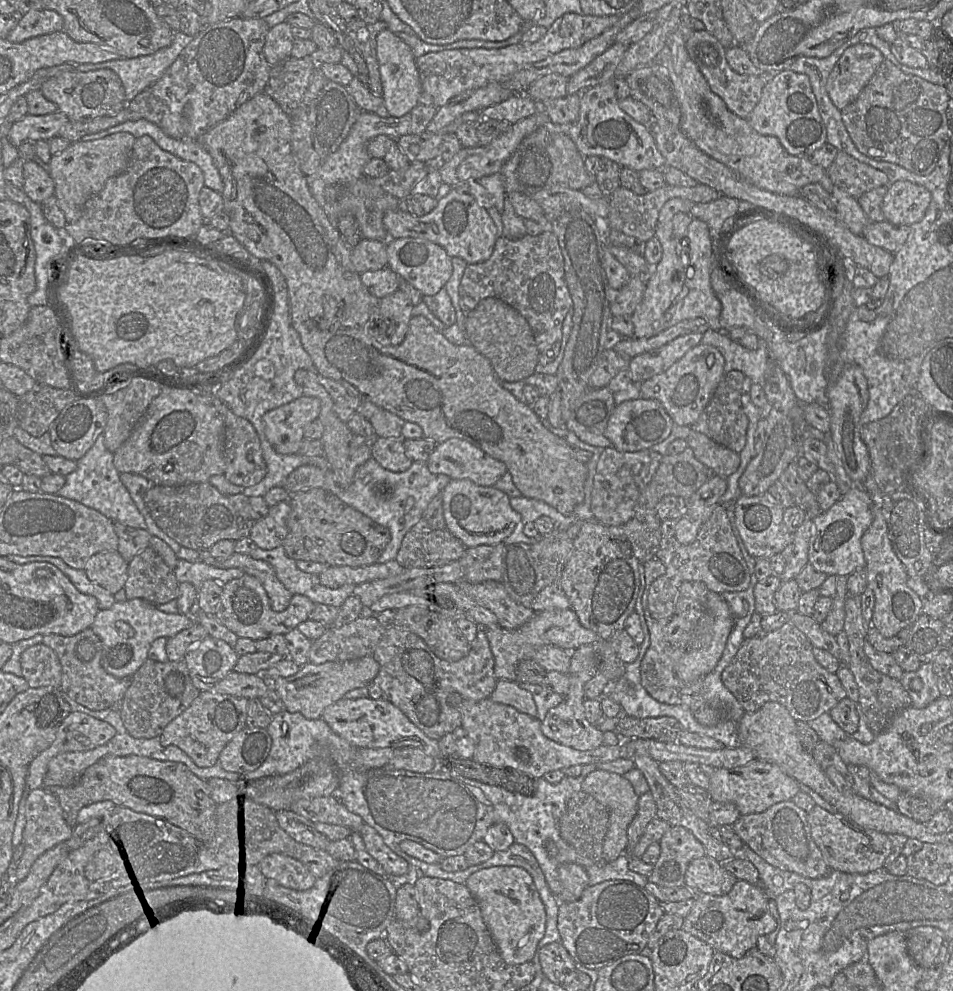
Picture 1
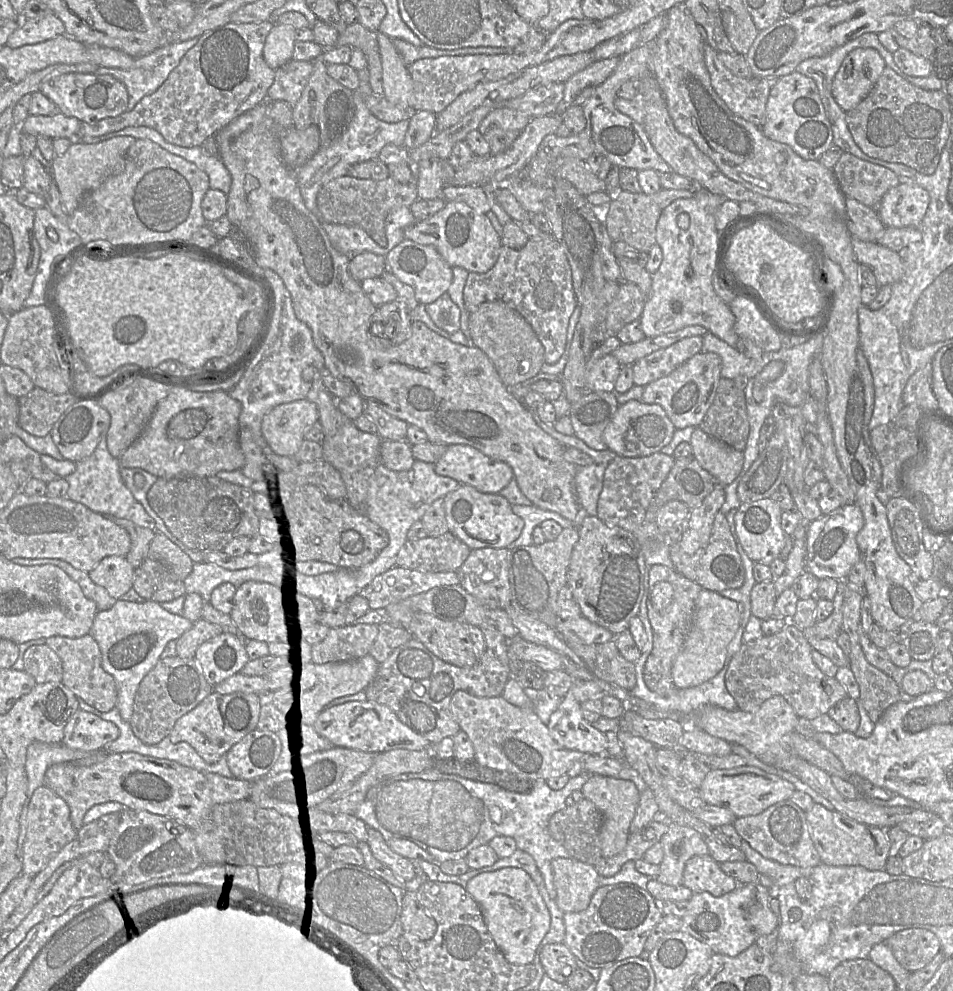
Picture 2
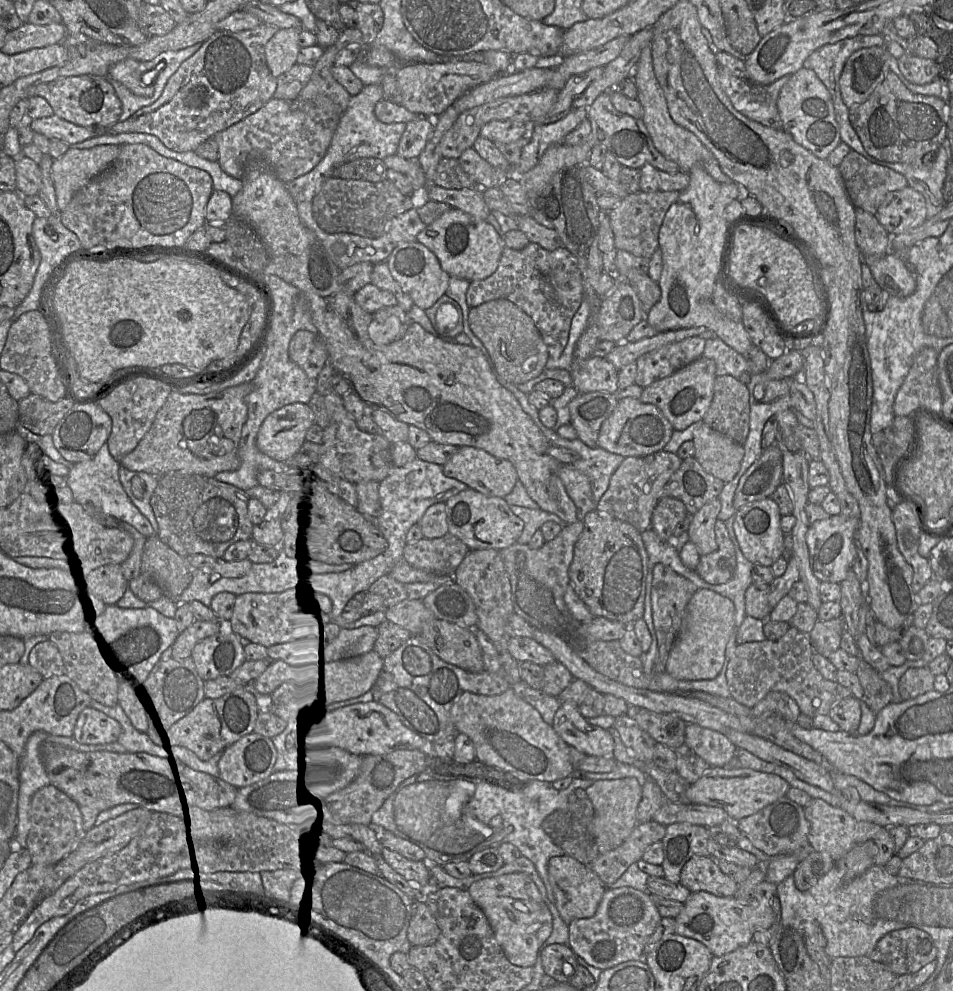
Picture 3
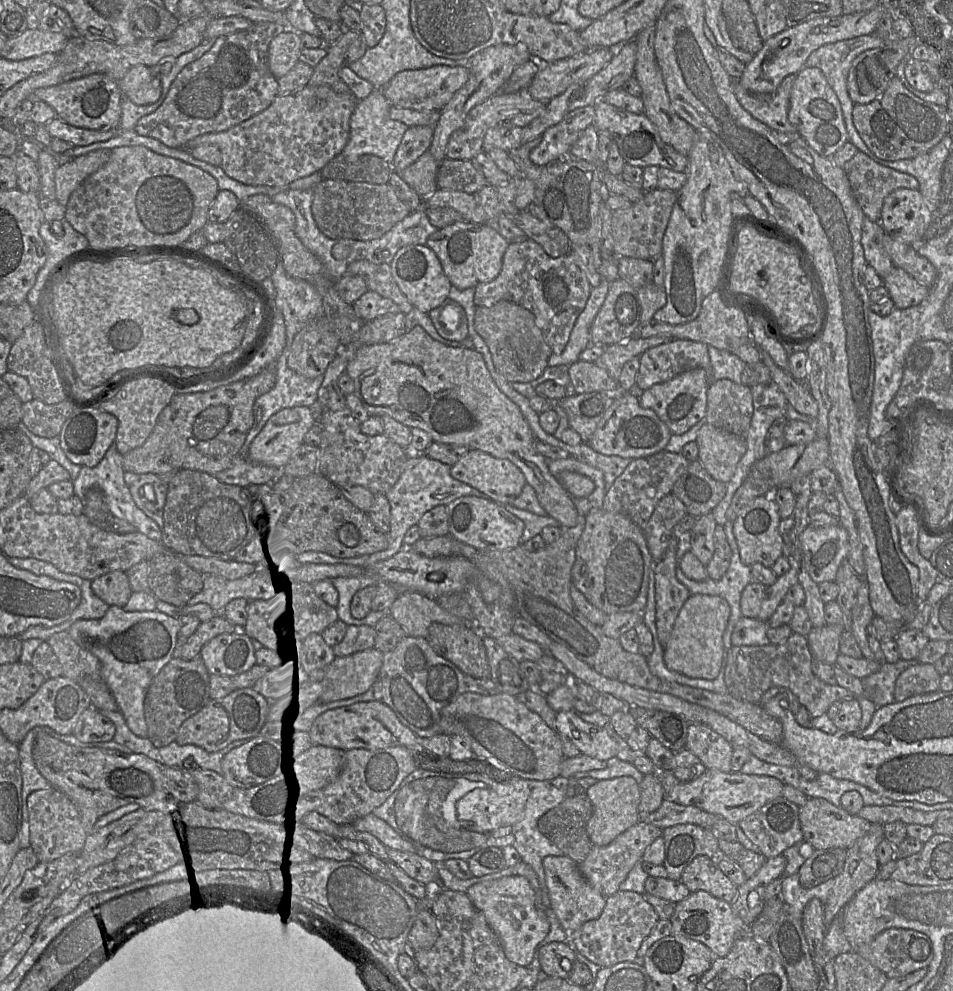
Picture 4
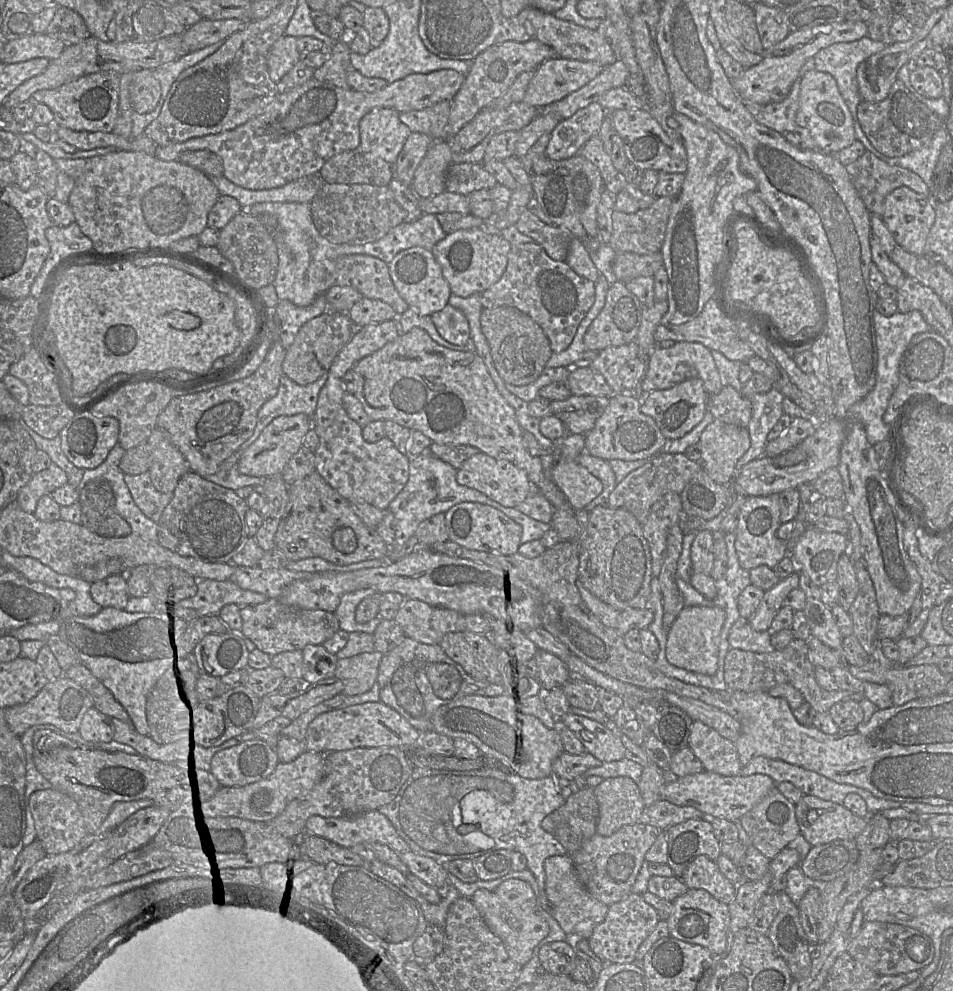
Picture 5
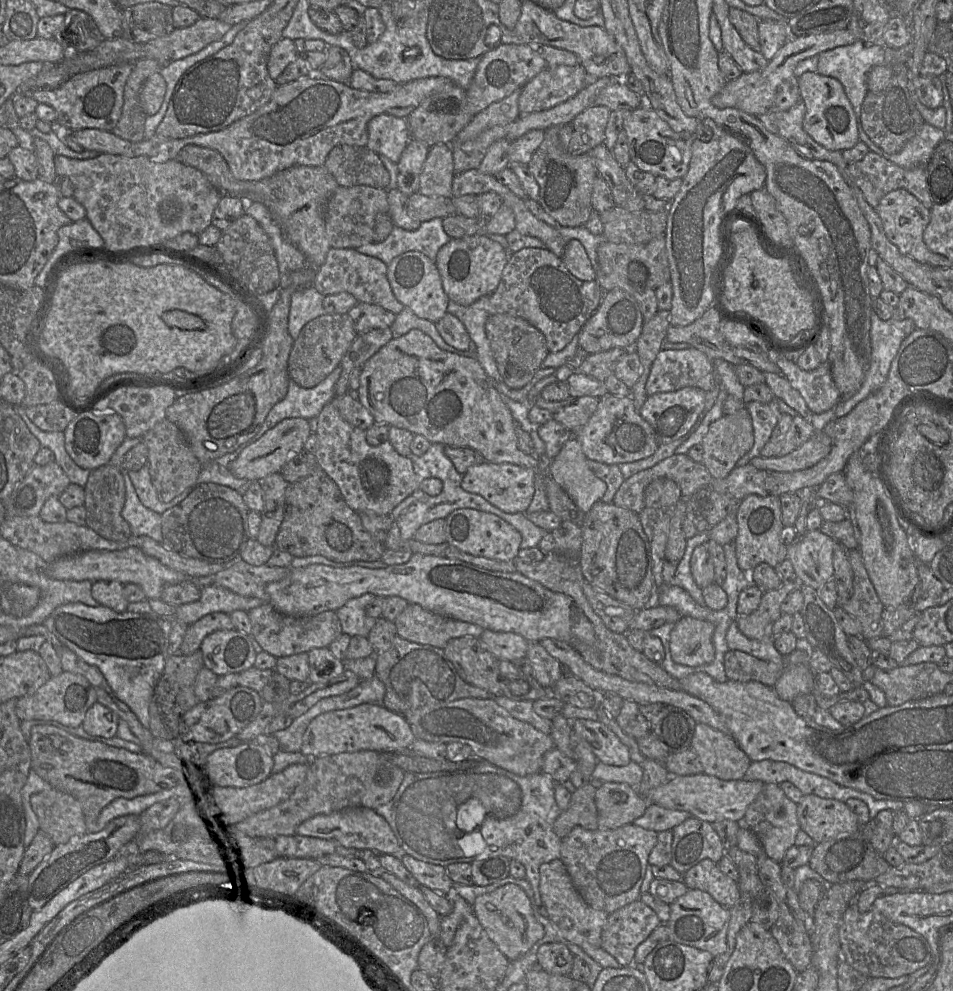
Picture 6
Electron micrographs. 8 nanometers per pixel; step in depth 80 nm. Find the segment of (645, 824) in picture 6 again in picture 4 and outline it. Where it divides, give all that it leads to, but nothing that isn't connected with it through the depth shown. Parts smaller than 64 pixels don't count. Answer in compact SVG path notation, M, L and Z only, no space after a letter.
M665 798L656 811L642 817L640 821L646 821L661 829L686 823L713 829L719 818L697 806L683 805L670 798Z

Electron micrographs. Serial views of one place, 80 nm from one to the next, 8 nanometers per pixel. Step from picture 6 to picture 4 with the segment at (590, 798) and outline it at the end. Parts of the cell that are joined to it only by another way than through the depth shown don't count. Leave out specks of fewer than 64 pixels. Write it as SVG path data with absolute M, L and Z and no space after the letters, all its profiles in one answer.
M586 793L567 797L538 821L538 829L578 864L594 846L587 834L587 823L592 813L592 803Z

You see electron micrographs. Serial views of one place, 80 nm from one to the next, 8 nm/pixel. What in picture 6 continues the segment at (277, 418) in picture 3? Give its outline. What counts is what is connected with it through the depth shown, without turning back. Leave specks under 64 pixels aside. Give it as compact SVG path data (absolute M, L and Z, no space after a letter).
M304 418L284 419L254 443L245 447L228 465L228 469L235 477L248 481L258 481L270 474L280 473L290 458L304 451L303 446L311 433L314 433L314 425L310 421Z

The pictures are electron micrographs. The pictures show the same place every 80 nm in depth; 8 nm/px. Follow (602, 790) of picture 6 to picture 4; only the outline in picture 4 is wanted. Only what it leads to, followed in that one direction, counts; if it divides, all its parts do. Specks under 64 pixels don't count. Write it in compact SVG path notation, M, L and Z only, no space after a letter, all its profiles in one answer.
M630 776L598 780L586 790L593 813L587 823L587 834L594 845L605 846L640 821L640 784Z

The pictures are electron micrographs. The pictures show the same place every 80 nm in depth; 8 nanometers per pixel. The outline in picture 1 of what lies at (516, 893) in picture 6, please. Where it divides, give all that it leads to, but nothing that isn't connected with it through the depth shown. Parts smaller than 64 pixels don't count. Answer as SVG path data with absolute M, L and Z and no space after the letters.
M495 866L474 872L465 885L477 902L502 959L509 965L532 961L545 934L546 912L531 875L521 867Z

